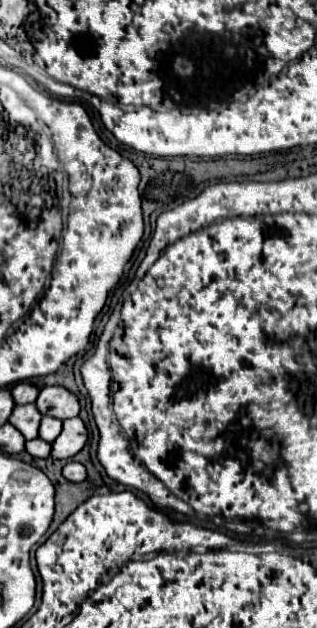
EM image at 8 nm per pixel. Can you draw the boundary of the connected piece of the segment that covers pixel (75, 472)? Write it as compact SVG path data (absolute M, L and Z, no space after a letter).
M68 462L64 466L64 476L70 482L84 482L86 480L86 468L80 462Z

